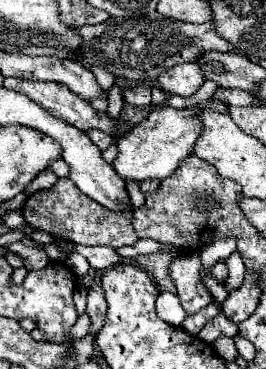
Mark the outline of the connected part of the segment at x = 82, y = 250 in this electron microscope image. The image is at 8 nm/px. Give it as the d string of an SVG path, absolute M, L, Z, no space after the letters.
M74 244L74 250L78 251L80 255L84 255L88 259L90 267L94 267L98 271L106 271L106 269L110 269L112 265L116 265L120 261L120 255L114 247L104 247L104 245L82 247L82 245Z

